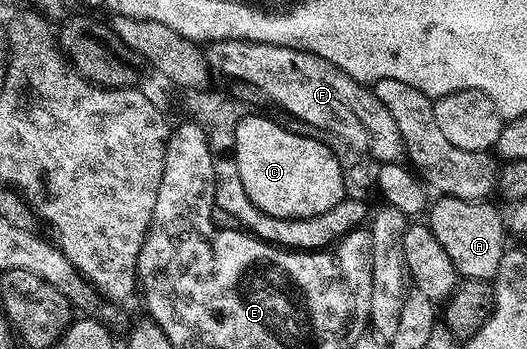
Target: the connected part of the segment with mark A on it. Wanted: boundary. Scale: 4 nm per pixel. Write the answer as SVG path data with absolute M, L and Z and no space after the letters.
M441 195L431 201L426 212L426 223L432 229L434 238L438 238L438 242L442 242L442 250L446 250L446 254L450 256L450 262L454 264L457 273L464 280L491 281L495 277L506 251L506 244L504 244L506 224L505 221L504 224L500 221L500 216L496 213L492 202L463 201L462 198Z

